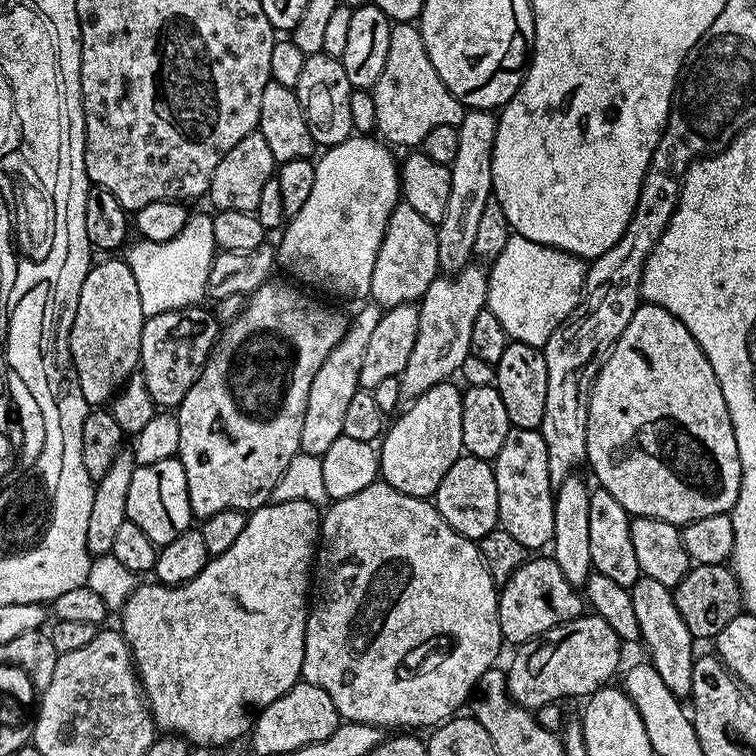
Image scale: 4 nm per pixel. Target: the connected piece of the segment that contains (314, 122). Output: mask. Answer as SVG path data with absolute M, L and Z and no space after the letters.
M318 52L314 56L306 56L302 66L302 74L294 89L298 102L304 111L312 141L318 146L330 149L353 135L350 122L350 98L354 91L352 83L346 78L344 63L340 59Z

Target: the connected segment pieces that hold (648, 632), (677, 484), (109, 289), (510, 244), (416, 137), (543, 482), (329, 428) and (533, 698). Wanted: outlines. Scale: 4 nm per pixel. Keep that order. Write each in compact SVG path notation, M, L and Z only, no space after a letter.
M641 575L630 590L630 602L634 602L634 618L638 618L640 640L648 647L647 659L675 696L688 698L692 694L692 675L698 652L692 649L694 638L686 622L682 622L682 614L678 614L672 594L673 589L662 586L662 582Z
M641 303L640 307L634 310L634 318L630 318L626 330L622 330L618 342L612 347L612 353L605 358L590 394L586 450L588 451L586 464L587 467L592 467L592 472L596 475L595 483L610 494L614 494L614 498L618 498L618 502L622 502L622 506L633 517L658 518L662 522L683 526L698 518L710 518L710 514L731 513L738 502L742 486L742 462L738 458L738 442L734 438L730 410L726 410L726 398L722 398L722 386L718 386L718 378L714 378L714 366L710 366L706 354L702 354L702 346L694 342L694 334L690 334L690 330L686 330L686 326L678 322L678 318L670 314L670 310L657 304Z
M125 259L97 261L89 268L71 327L70 350L82 396L90 406L105 405L135 373L145 319L138 284Z
M512 234L502 252L490 264L487 311L492 312L498 322L502 322L502 330L506 330L509 341L517 340L526 346L543 349L550 334L554 334L554 330L558 330L560 323L578 306L584 290L585 271L585 261L580 257Z
M412 22L393 23L386 66L382 66L382 74L378 74L378 82L370 94L378 114L376 132L389 145L401 144L404 150L423 145L426 134L430 134L434 126L459 126L466 111L454 94L446 90L442 78L438 78L438 70L434 70L434 62L430 62L426 54L420 29Z
M509 427L506 442L494 461L498 486L498 524L530 550L544 550L552 543L556 497L550 482L550 462L546 442L534 428Z
M368 302L356 317L353 315L348 322L348 332L330 352L326 362L318 370L314 382L310 382L310 402L306 402L306 418L302 422L301 452L311 456L324 456L326 450L330 450L330 445L344 434L342 425L346 409L350 398L354 398L360 388L362 354L370 343L370 334L374 334L374 326L378 326L381 315L381 309L372 302Z
M596 613L582 614L568 623L562 623L546 630L541 636L519 645L512 656L512 661L506 664L508 692L518 706L535 710L547 704L560 704L562 698L587 698L605 687L616 672L622 658L623 641L611 629L610 624Z

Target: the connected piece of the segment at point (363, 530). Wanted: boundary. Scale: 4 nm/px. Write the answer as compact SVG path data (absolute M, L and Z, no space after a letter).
M383 482L366 486L366 490L358 494L350 494L350 498L335 501L328 510L325 516L323 513L318 524L318 551L314 556L314 595L310 600L306 638L302 641L300 658L303 679L330 694L330 702L334 702L340 719L344 722L374 724L388 730L428 730L451 720L463 709L460 708L463 704L465 707L469 703L478 678L482 678L482 674L486 674L486 670L490 670L499 661L496 659L500 656L500 644L502 645L498 622L498 585L490 578L490 570L486 570L486 562L477 541L467 540L465 536L458 534L458 530L451 528L431 499L402 494L402 490L394 490L394 486Z

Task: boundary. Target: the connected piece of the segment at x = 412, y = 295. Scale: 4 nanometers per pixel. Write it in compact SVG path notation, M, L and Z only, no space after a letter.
M397 203L384 227L384 235L380 237L378 258L370 278L371 299L384 310L403 304L416 304L423 300L430 282L436 280L440 271L436 225L426 222L426 218L422 218L414 206Z

